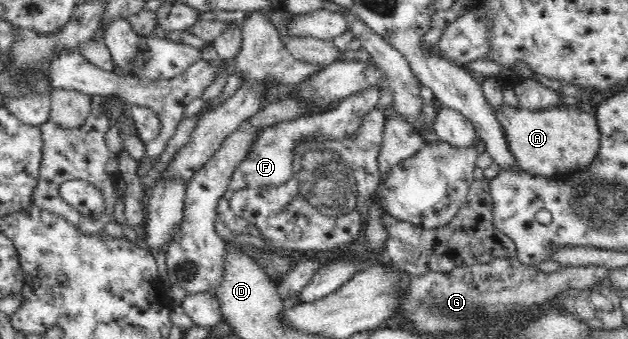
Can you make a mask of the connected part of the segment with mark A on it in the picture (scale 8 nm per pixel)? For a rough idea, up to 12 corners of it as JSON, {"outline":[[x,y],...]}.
{"outline":[[559,104],[496,115],[520,169],[542,179],[587,171],[597,119]]}

